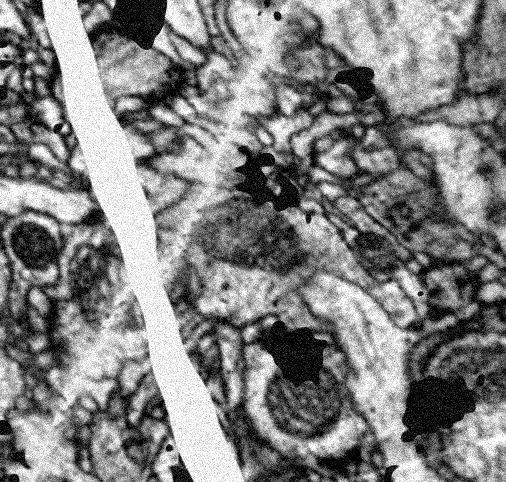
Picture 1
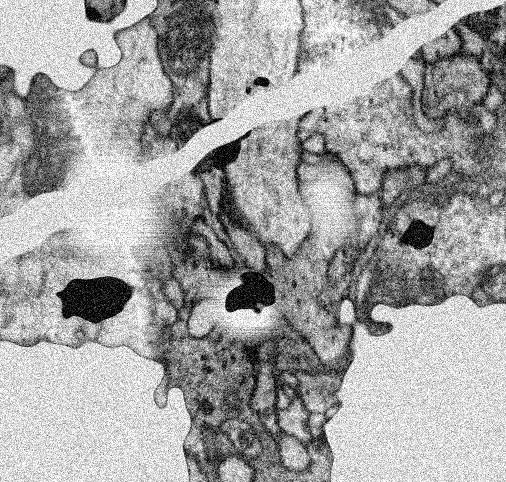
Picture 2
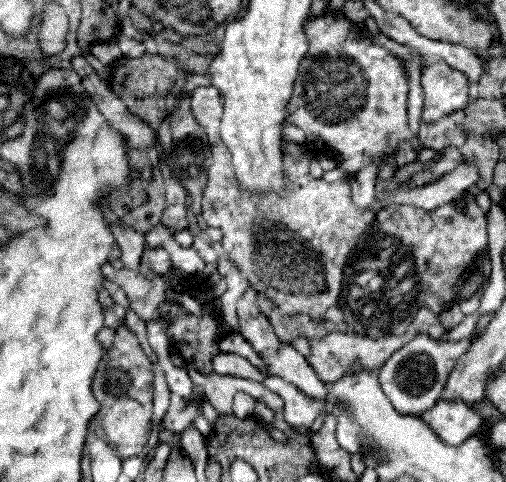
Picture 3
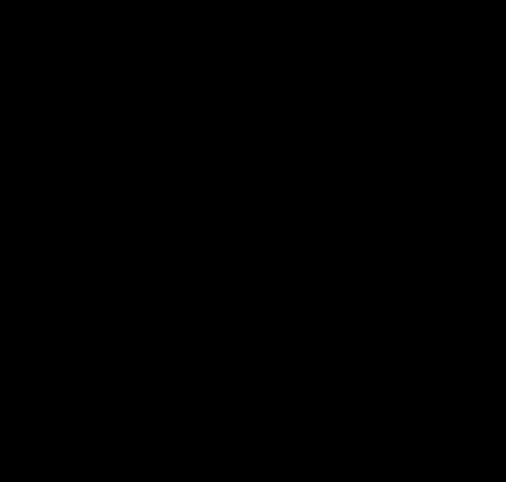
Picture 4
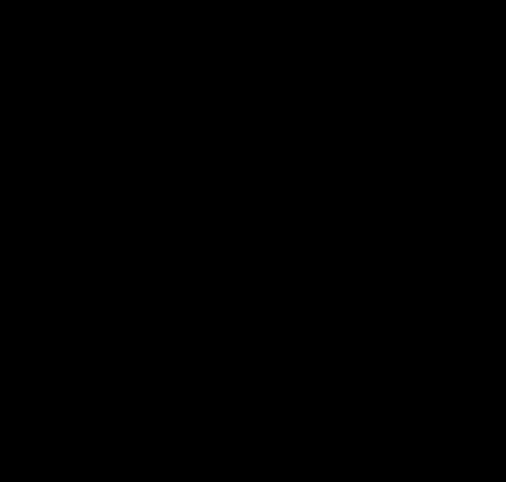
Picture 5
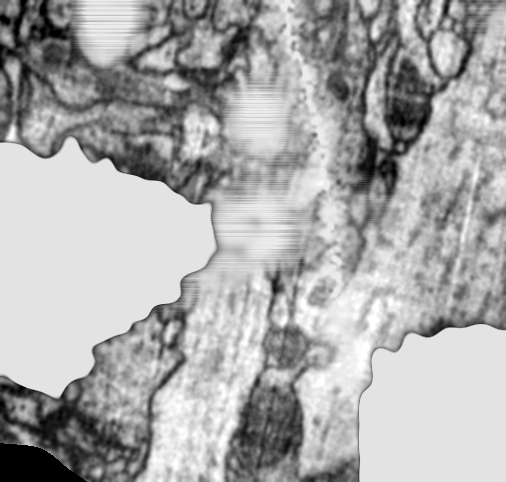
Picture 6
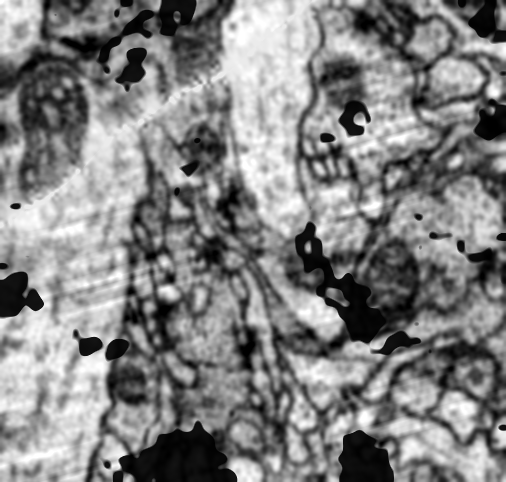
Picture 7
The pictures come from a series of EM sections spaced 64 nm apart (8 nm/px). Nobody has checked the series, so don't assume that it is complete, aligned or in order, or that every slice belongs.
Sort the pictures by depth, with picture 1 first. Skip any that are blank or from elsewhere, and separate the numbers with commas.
1, 3, 7, 2, 6

